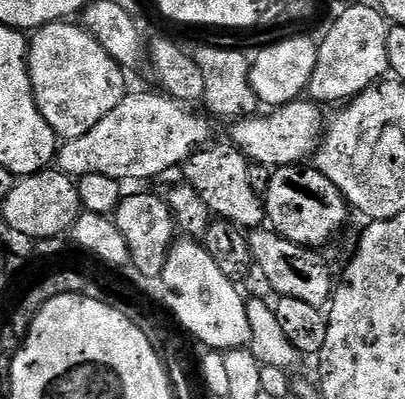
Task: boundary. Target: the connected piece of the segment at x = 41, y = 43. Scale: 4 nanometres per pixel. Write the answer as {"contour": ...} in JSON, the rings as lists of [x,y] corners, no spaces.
{"contour":[[[59,20],[33,31],[26,56],[36,108],[40,108],[40,116],[48,120],[62,140],[92,132],[128,93],[123,67],[100,48],[89,32],[74,24],[70,20]]]}

